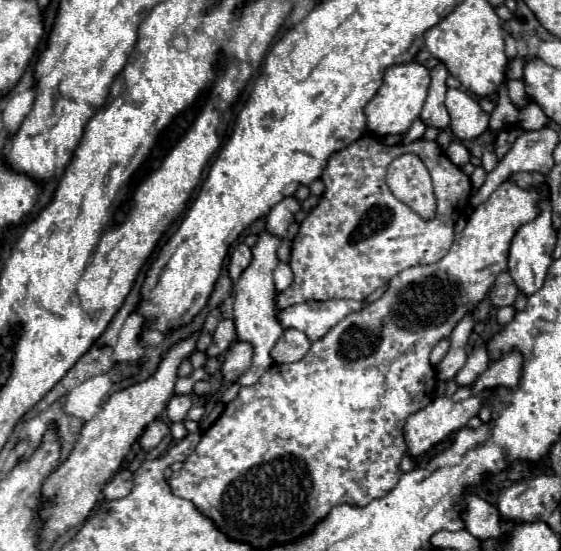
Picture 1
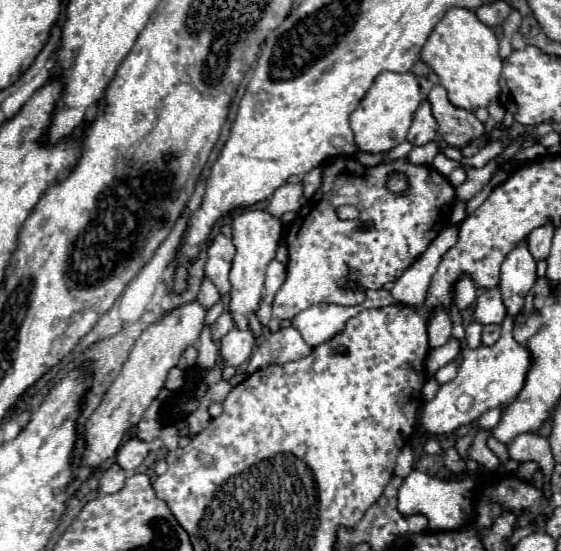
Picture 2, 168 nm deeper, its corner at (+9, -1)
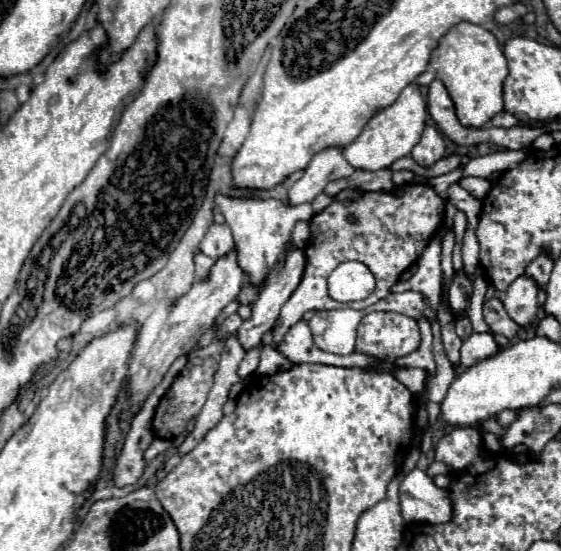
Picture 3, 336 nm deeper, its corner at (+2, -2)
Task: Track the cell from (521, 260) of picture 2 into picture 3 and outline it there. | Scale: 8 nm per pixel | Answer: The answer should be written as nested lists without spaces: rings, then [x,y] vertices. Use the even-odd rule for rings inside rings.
[[[520,275],[508,287],[502,303],[504,303],[506,313],[510,315],[510,319],[516,325],[520,325],[524,329],[528,329],[528,327],[534,325],[536,313],[538,313],[538,299],[536,299],[536,295],[538,295],[538,287],[526,275]]]

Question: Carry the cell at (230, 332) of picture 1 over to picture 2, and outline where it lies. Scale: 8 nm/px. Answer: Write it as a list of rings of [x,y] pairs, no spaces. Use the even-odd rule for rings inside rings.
[[[223,312],[223,314],[217,318],[217,322],[211,326],[211,336],[213,336],[213,340],[219,342],[233,326],[235,326],[235,322],[233,322],[231,314],[229,314],[229,312]]]

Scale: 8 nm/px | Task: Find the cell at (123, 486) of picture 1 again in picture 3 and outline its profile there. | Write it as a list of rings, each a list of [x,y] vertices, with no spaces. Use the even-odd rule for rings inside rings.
[[[182,355],[182,357],[178,357],[170,365],[170,369],[164,375],[164,379],[154,387],[154,391],[142,403],[140,411],[134,415],[130,431],[128,431],[124,447],[122,447],[122,453],[120,453],[116,469],[114,469],[114,485],[116,487],[132,485],[144,473],[144,467],[146,467],[144,451],[148,449],[148,445],[154,439],[154,433],[152,433],[152,415],[154,415],[154,409],[156,409],[160,397],[168,391],[168,387],[172,385],[172,381],[180,373],[180,369],[186,365],[186,361],[188,361],[188,357]]]

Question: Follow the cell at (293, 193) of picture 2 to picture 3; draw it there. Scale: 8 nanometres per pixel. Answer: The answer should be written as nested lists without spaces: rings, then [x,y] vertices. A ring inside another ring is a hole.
[[[326,147],[306,167],[300,181],[292,183],[288,189],[288,197],[292,205],[314,201],[316,195],[324,191],[324,187],[330,181],[350,177],[354,173],[354,167],[344,159],[340,147]]]

